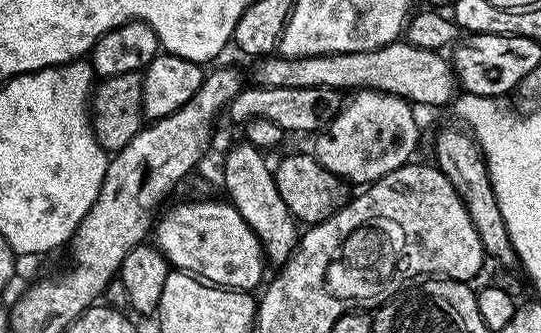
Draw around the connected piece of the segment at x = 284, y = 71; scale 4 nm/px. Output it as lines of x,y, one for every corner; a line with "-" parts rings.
397,39
381,49
370,51
354,51
353,53
331,53
330,55
314,55
313,57
282,57
273,55
263,58
256,69
255,80
261,85
270,87
306,87
307,89
321,88
325,91
359,91
373,89
379,93
389,93
401,97
403,101
413,106
444,105
453,100
458,93
456,74
452,71
452,62
443,52
435,49
423,49
408,44
407,40

